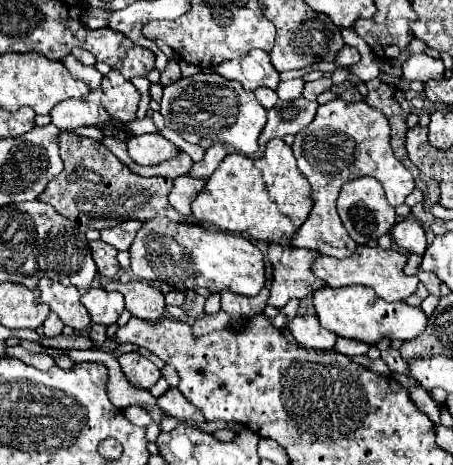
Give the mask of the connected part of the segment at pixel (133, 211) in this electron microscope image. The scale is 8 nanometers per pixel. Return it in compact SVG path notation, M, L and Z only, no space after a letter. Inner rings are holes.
M60 133L58 147L60 147L60 157L64 161L64 171L48 183L48 187L38 195L38 199L52 205L60 215L76 223L80 231L86 233L88 229L100 231L106 227L116 227L128 219L148 221L148 219L154 219L156 215L168 217L172 221L180 221L180 213L176 213L168 205L172 179L136 175L106 145L90 137L80 137L74 133ZM78 169L94 171L96 175L100 175L100 183L92 183L88 179L70 181L68 179L70 173L76 173Z

